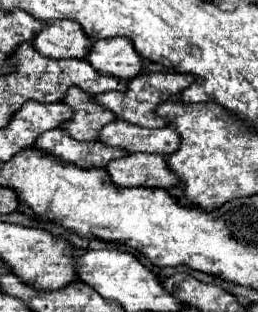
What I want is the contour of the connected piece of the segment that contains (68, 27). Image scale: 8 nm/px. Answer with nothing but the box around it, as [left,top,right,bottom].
[32,21,94,59]

